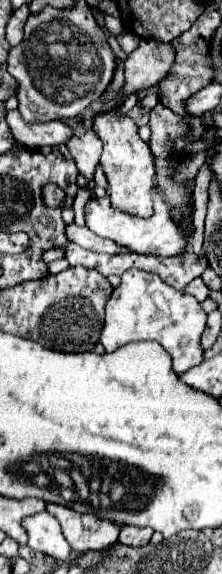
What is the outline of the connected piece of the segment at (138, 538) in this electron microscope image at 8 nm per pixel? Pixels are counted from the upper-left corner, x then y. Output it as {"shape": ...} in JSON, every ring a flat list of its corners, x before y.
{"shape":[[126,525,122,527,120,531,120,537,118,541,122,545,134,545,134,547,140,547,140,545,148,545,150,543,150,537,152,537,152,529,150,527,132,527,132,525]]}

